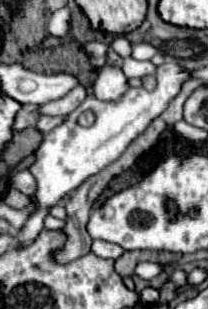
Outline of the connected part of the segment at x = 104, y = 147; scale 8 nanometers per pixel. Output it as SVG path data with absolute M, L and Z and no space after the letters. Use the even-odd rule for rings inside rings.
M179 61L163 63L163 65L157 67L157 87L153 91L143 91L143 87L141 89L131 89L121 97L121 101L115 101L115 103L99 101L95 95L89 95L79 105L79 109L75 109L65 119L63 125L59 125L53 131L45 133L43 143L35 153L37 159L29 167L29 171L37 179L37 195L35 195L37 211L27 219L25 227L19 231L17 243L19 245L29 245L39 235L39 231L43 229L43 219L47 217L49 207L61 203L61 197L65 197L67 193L77 189L87 177L99 173L111 161L119 159L123 149L127 149L127 145L139 133L143 133L143 129L147 129L147 125L159 113L163 113L163 109L169 105L169 101L175 97L175 93L179 93L179 85L183 81L187 81L187 79L189 79L189 73L185 73L179 67ZM85 111L95 113L95 123L91 127L81 127L77 123L79 115L85 113Z

